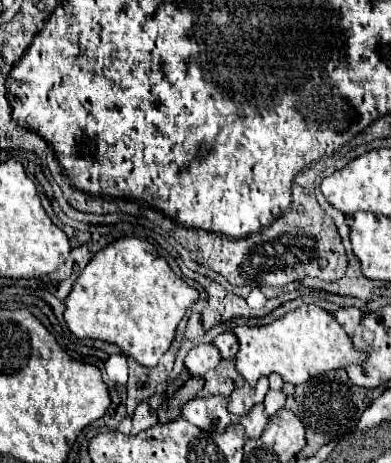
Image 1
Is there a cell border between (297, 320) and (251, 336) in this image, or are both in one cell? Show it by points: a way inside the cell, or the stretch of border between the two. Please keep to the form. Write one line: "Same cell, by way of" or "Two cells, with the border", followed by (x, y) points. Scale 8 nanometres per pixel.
Same cell, by way of (274, 332)

